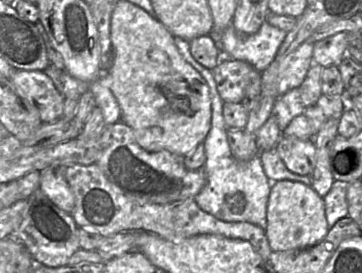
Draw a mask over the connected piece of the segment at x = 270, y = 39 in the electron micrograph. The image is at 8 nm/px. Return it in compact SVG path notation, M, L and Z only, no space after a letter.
M265 20L258 32L249 36L241 36L232 24L221 35L210 35L226 57L245 61L263 72L274 60L287 33Z

